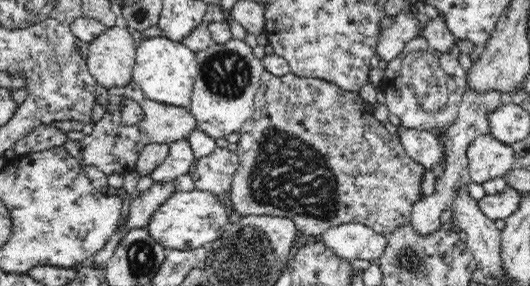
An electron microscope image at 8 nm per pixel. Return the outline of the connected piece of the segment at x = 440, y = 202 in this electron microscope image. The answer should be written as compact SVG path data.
M466 87L461 98L456 120L443 132L445 143L445 163L443 170L437 173L434 192L415 202L411 212L411 227L418 236L430 236L442 230L442 214L452 211L452 204L458 198L460 188L468 186L470 180L470 163L468 163L468 146L480 135L490 133L490 114L501 108L507 99L498 89L488 89L486 92L477 92L472 87Z

